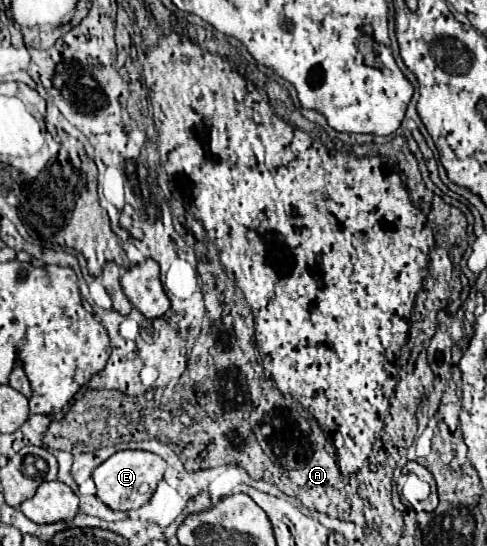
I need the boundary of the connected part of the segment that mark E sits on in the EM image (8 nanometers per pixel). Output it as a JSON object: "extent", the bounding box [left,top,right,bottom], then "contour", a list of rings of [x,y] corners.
{"extent":[92,450,166,510],"contour":[[[146,450],[116,452],[92,472],[94,484],[98,488],[96,496],[112,510],[136,510],[152,498],[158,482],[164,476],[164,466],[166,466],[166,460],[162,456]]]}

